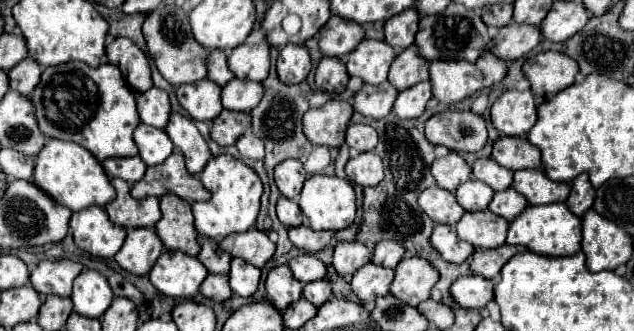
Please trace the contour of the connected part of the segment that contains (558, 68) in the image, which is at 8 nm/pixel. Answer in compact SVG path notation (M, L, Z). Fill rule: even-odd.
M560 51L538 53L524 63L524 75L532 83L532 91L538 101L572 85L576 73L578 63Z

